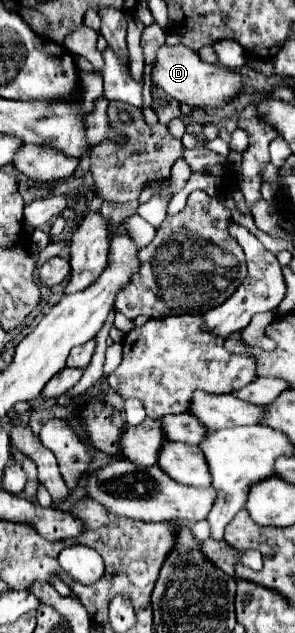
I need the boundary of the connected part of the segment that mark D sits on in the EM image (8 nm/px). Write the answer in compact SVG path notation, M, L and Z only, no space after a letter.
M166 43L162 47L158 47L156 61L150 67L150 81L152 81L152 85L164 89L176 101L196 105L196 107L200 107L200 105L220 107L242 91L242 77L238 73L234 73L226 67L220 67L220 65L202 63L198 53L184 45L168 47Z

